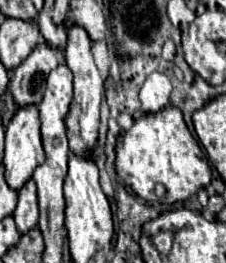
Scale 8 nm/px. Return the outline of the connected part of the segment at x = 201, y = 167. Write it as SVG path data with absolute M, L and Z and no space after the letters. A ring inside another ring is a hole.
M174 105L134 119L134 125L122 135L122 145L116 145L116 173L146 203L184 201L210 183L208 157L188 131L182 111ZM158 187L164 187L162 197L156 193Z

